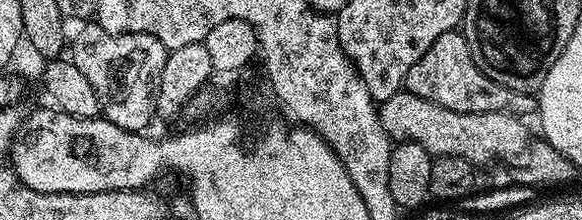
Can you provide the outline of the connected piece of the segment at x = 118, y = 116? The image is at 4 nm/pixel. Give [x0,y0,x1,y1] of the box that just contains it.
[69,23,169,133]

